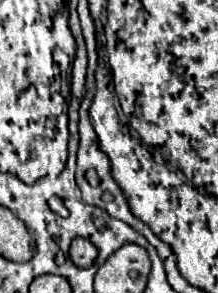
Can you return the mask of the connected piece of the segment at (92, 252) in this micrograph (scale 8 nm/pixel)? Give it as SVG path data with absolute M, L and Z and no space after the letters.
M75 238L75 240L71 242L69 258L71 258L73 264L79 266L79 268L89 268L89 266L93 266L97 254L99 254L97 248L95 248L87 238Z

